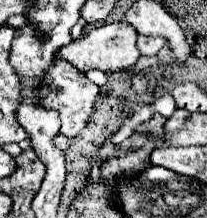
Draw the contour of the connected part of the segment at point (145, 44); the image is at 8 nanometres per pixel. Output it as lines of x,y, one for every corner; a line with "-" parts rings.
150,36
138,38
138,50
142,56
156,56
164,44
166,44
166,38
150,38

